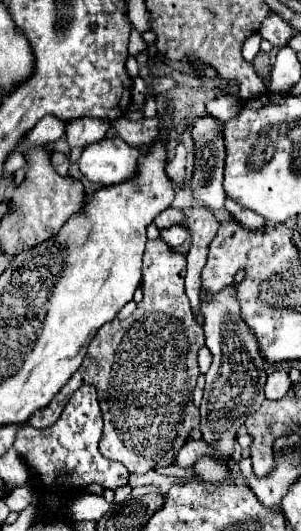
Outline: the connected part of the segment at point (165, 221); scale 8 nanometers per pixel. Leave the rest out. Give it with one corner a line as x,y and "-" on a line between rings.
193,205
191,209
179,211
179,209
165,209
161,215
157,215
155,219
159,229
169,229
173,225
183,225
185,229
191,231
191,249
187,253
187,275
185,275
185,291
191,303
191,311
197,319
199,325
203,325
203,317
201,317
201,309
199,309
199,289
201,289
201,269
207,261
207,251
209,245
219,229
219,223
213,215
211,209
201,207
201,205

